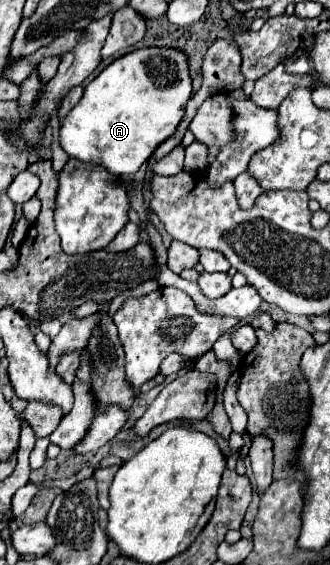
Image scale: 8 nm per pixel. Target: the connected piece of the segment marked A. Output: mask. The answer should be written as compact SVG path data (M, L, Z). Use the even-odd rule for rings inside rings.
M159 46L133 50L117 60L113 60L97 78L93 78L85 86L83 98L69 112L69 116L65 118L65 122L61 126L61 146L71 158L103 164L109 172L113 172L117 176L135 174L149 160L149 156L155 152L155 148L177 132L177 126L185 116L185 106L187 106L191 94L193 94L193 86L191 86L189 60L183 50L159 48ZM152 57L161 57L169 64L172 63L171 72L175 76L175 82L171 86L157 86L155 80L149 76L149 70L145 68L145 64Z

